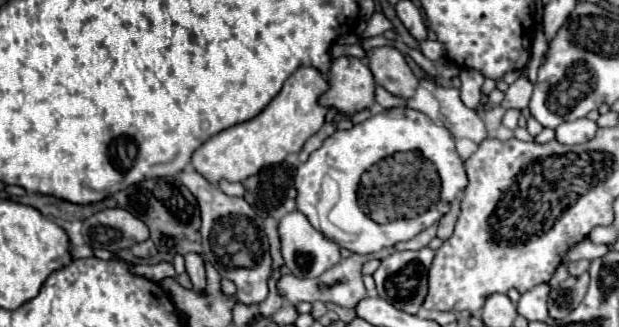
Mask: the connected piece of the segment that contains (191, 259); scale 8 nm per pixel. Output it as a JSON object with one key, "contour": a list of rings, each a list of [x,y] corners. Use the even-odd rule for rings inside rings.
{"contour":[[[187,253],[185,267],[187,267],[187,273],[193,281],[195,291],[203,291],[205,289],[205,259],[203,259],[203,255],[201,253]]]}

